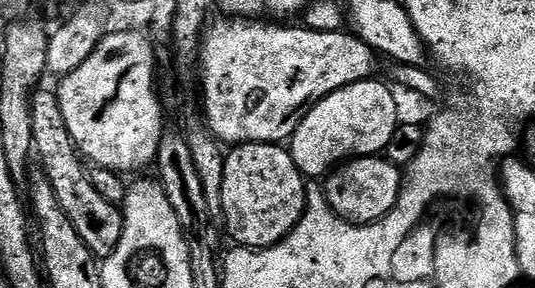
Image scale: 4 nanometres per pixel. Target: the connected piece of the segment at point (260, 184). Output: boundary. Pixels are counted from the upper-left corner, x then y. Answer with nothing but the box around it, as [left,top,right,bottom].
[221,143,307,247]

